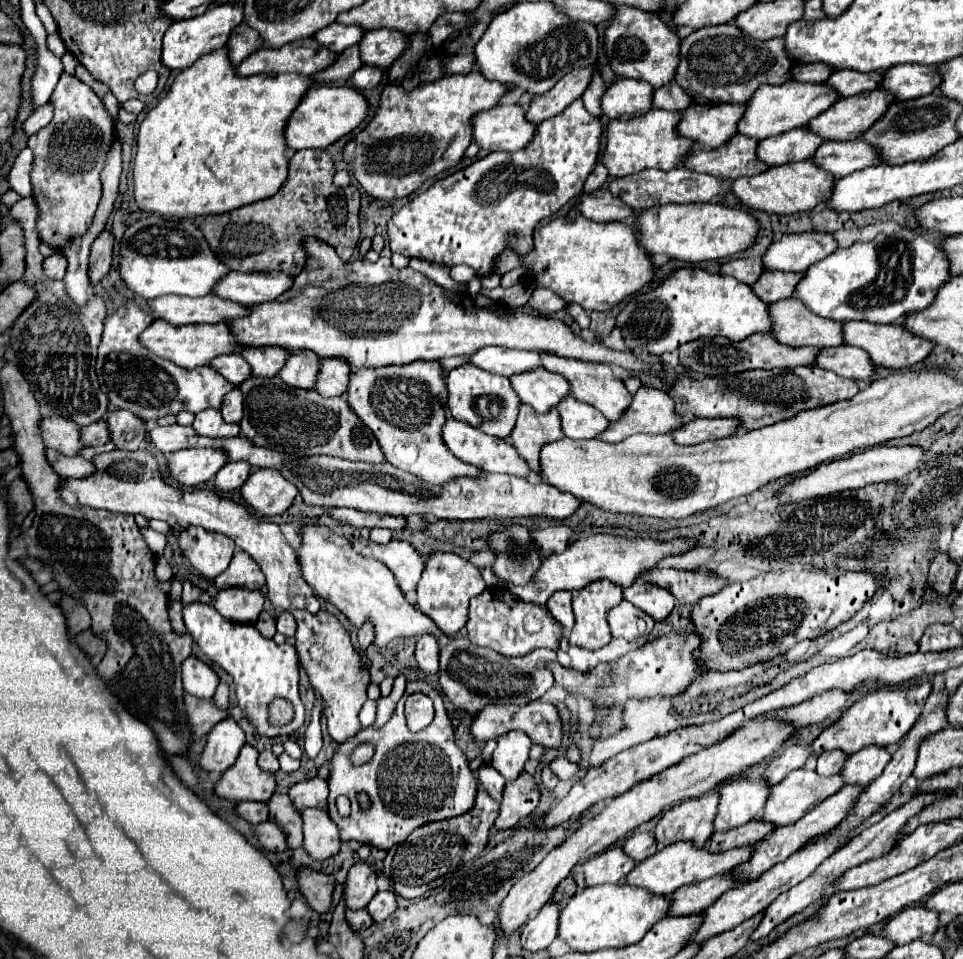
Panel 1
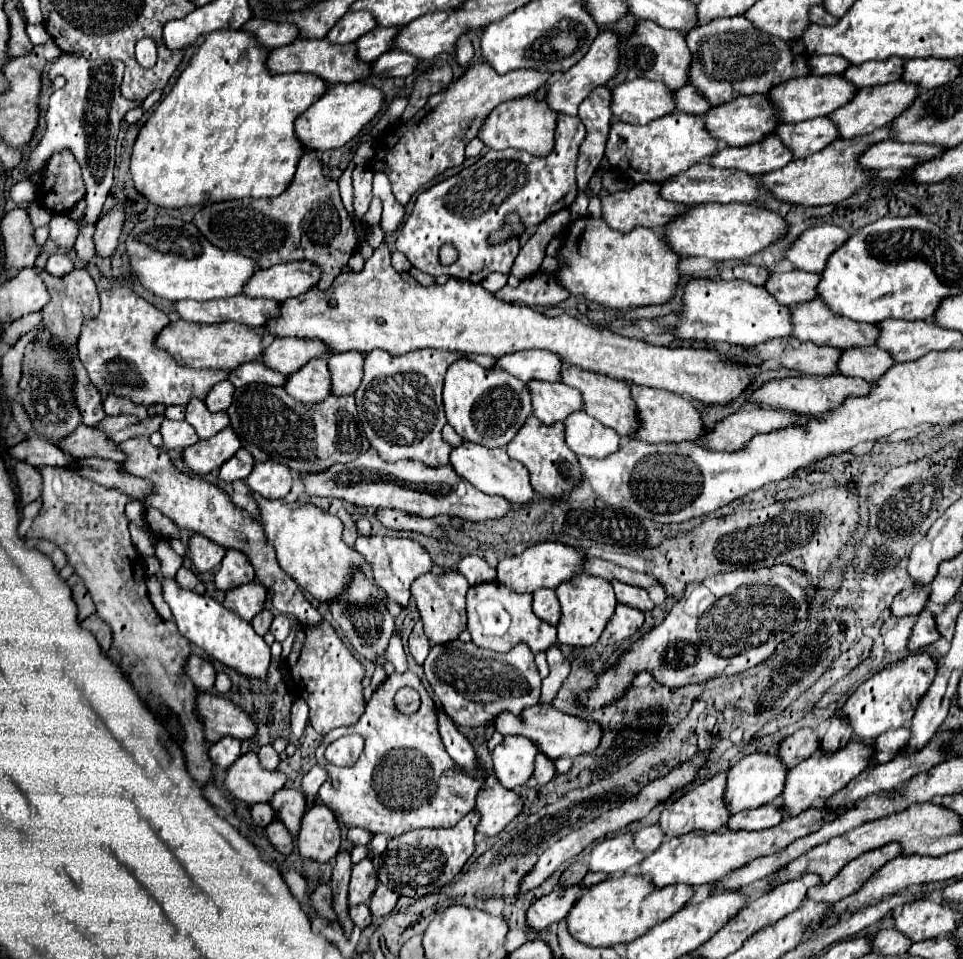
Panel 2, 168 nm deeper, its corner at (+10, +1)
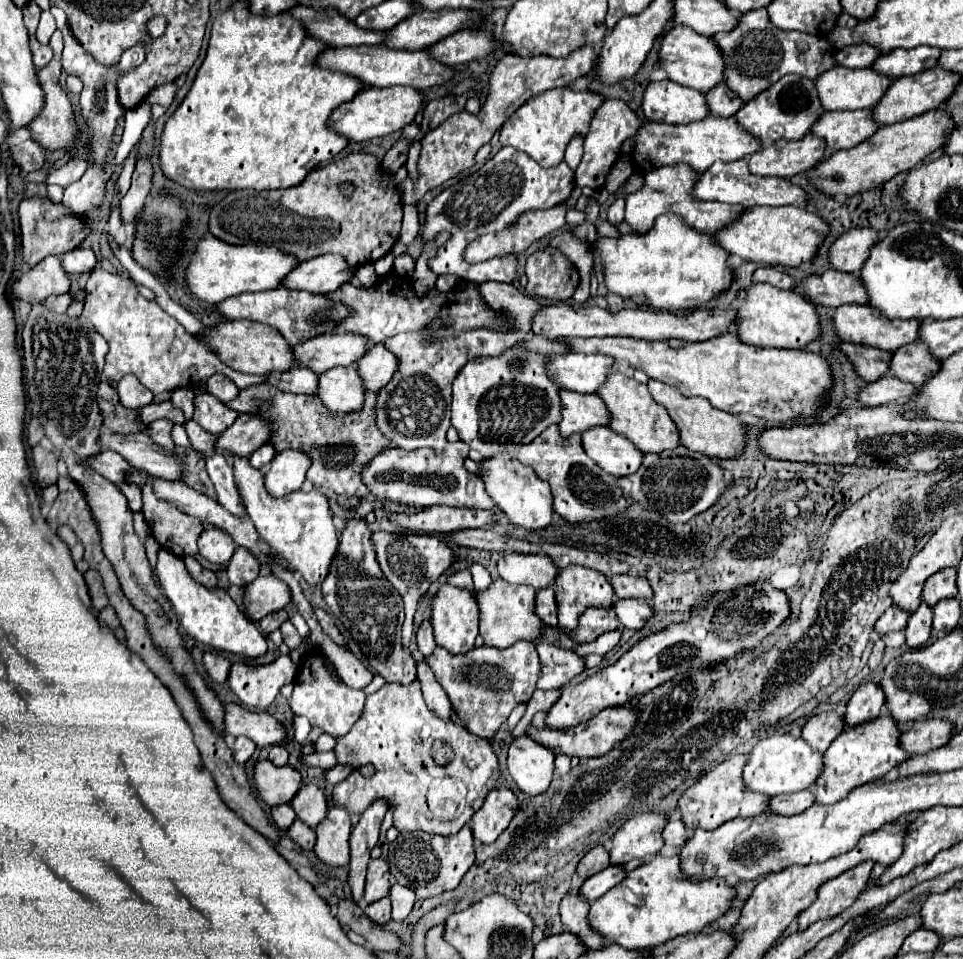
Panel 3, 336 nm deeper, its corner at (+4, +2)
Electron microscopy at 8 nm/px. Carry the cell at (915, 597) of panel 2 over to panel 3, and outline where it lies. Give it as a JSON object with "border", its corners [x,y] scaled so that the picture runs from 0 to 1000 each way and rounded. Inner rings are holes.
{"border":[[[924,632],[910,649],[910,659],[920,661],[926,657],[935,657],[935,655],[939,655],[939,651],[943,651],[943,642],[945,642],[945,638],[939,638],[937,634],[930,634],[930,632]]]}

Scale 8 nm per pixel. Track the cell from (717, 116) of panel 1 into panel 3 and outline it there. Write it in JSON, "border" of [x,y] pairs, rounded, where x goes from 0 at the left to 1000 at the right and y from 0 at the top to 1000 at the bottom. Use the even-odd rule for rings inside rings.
{"border":[[[818,77],[810,81],[806,88],[777,104],[762,121],[766,129],[787,144],[791,150],[804,150],[808,146],[831,146],[835,140],[839,140],[841,131],[847,127],[847,123],[854,119],[854,111],[845,92],[843,83],[831,81],[827,77]]]}

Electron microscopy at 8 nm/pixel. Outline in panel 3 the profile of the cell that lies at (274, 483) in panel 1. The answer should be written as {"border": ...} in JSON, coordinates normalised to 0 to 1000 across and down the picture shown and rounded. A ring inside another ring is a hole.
{"border":[[[295,469],[285,475],[280,488],[274,494],[274,507],[282,517],[297,517],[312,511],[318,501],[316,494],[322,486],[322,478],[312,469]]]}

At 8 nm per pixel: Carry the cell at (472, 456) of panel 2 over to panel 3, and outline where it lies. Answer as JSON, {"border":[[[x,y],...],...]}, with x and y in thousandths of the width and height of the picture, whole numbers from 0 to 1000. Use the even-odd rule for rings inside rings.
{"border":[[[519,473],[513,478],[501,480],[496,484],[496,490],[498,490],[496,496],[503,503],[505,513],[509,515],[513,526],[521,530],[521,534],[528,538],[532,546],[548,553],[559,553],[559,551],[567,551],[573,544],[571,507],[565,501],[561,501],[557,492],[552,492],[552,488],[540,484],[540,480],[536,480],[530,473]]]}

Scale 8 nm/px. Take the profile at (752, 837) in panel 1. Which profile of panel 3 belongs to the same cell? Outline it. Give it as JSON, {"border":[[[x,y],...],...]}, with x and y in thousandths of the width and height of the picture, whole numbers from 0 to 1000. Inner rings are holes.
{"border":[[[833,824],[825,828],[804,830],[795,845],[806,847],[810,851],[825,851],[827,847],[835,847],[835,843],[841,843],[843,838],[845,838],[845,828],[841,824]]]}

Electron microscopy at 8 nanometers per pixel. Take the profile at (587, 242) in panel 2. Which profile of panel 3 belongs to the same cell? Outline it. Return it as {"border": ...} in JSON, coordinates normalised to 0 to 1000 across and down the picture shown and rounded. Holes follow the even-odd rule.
{"border":[[[690,223],[683,225],[679,236],[671,244],[646,244],[642,248],[629,248],[623,246],[617,252],[623,273],[625,273],[625,284],[627,284],[627,294],[631,304],[646,309],[648,313],[656,313],[658,309],[667,307],[671,309],[671,319],[677,323],[717,323],[725,321],[733,315],[737,315],[744,307],[754,302],[760,292],[760,279],[754,275],[756,263],[744,257],[739,246],[727,244],[714,236],[708,234],[708,229],[702,223]]]}

